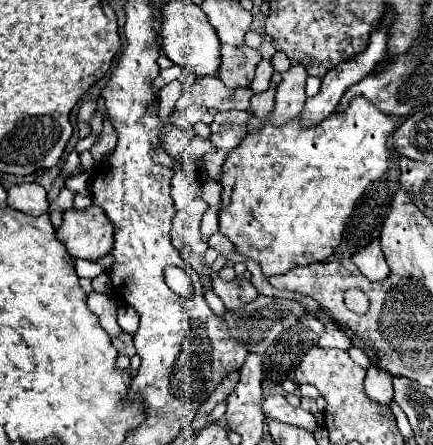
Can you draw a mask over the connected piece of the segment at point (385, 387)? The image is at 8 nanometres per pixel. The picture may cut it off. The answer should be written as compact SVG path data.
M369 367L367 369L367 377L365 377L365 393L373 399L379 401L381 405L387 405L393 401L393 383L391 383L391 375L385 371L379 371L377 367Z

